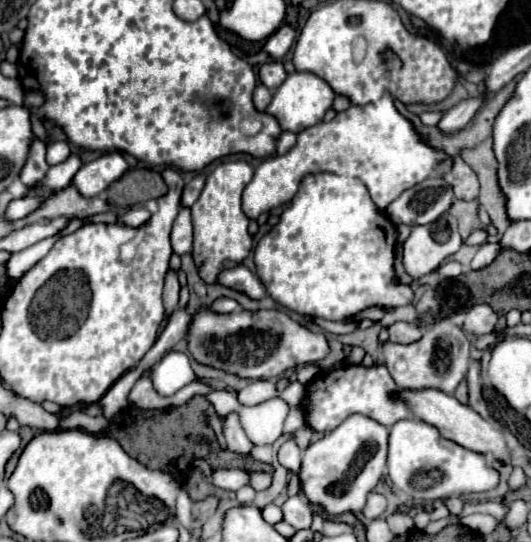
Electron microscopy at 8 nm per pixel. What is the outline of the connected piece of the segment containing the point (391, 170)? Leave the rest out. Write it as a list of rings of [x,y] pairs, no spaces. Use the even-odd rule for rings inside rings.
[[[386,93],[380,103],[352,105],[346,111],[340,111],[332,121],[320,121],[318,125],[304,129],[298,133],[296,145],[286,155],[264,159],[256,167],[252,181],[244,187],[242,211],[248,219],[256,219],[270,209],[288,203],[294,197],[294,191],[298,191],[302,175],[314,171],[330,171],[362,179],[374,203],[384,211],[406,189],[430,177],[432,169],[444,159],[448,159],[448,155],[430,147],[414,129],[412,121],[394,107],[394,97]]]

